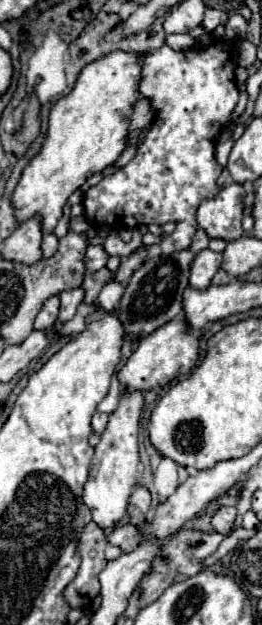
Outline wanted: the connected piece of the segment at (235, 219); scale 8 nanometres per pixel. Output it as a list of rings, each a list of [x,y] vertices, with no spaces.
[[[229,184],[215,198],[201,202],[197,210],[197,224],[209,238],[223,238],[227,242],[243,236],[243,186]]]

